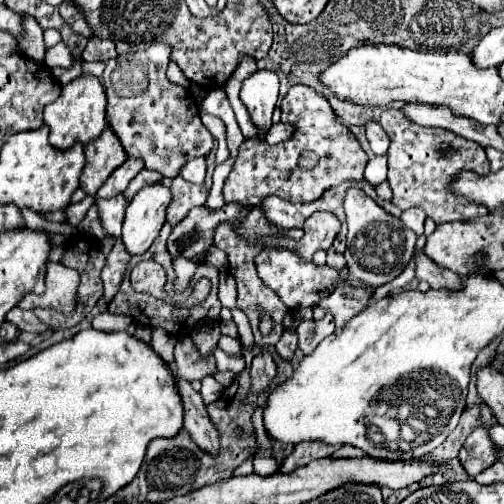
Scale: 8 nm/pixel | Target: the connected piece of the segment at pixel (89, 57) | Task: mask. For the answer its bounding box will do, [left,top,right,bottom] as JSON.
[80,36,118,62]

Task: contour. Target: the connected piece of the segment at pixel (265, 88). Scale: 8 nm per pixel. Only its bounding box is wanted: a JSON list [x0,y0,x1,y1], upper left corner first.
[240,70,278,140]

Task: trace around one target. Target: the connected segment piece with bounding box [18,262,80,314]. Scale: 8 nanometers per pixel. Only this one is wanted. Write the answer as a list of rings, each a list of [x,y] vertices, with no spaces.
[[[48,262],[44,276],[44,294],[28,294],[18,302],[18,306],[22,310],[32,310],[38,306],[56,308],[64,314],[70,314],[76,306],[76,284],[80,284],[80,276],[76,276],[72,268]]]

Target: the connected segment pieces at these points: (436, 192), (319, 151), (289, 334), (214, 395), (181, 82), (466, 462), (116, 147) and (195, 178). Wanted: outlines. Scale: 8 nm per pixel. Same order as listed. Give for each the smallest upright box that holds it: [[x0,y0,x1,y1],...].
[[380,108,490,224],[222,86,368,206],[276,330,298,360],[200,376,224,404],[168,62,190,88],[460,428,498,478],[80,128,128,196],[180,158,206,184]]

